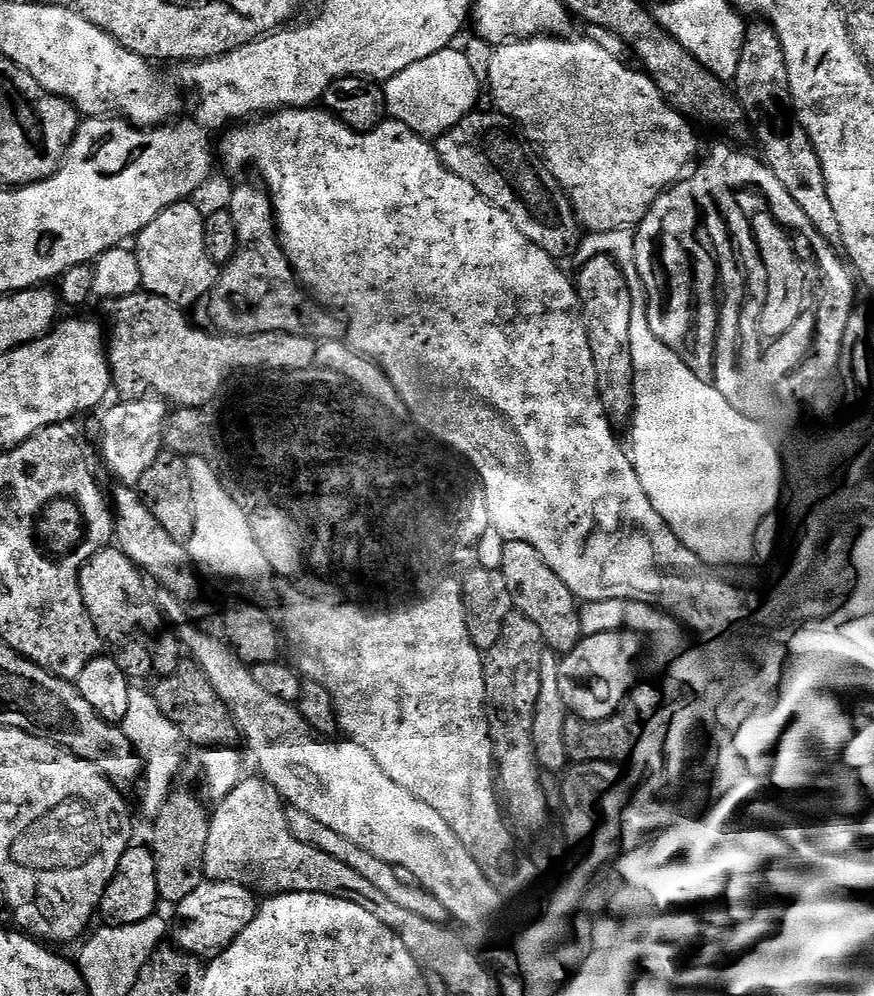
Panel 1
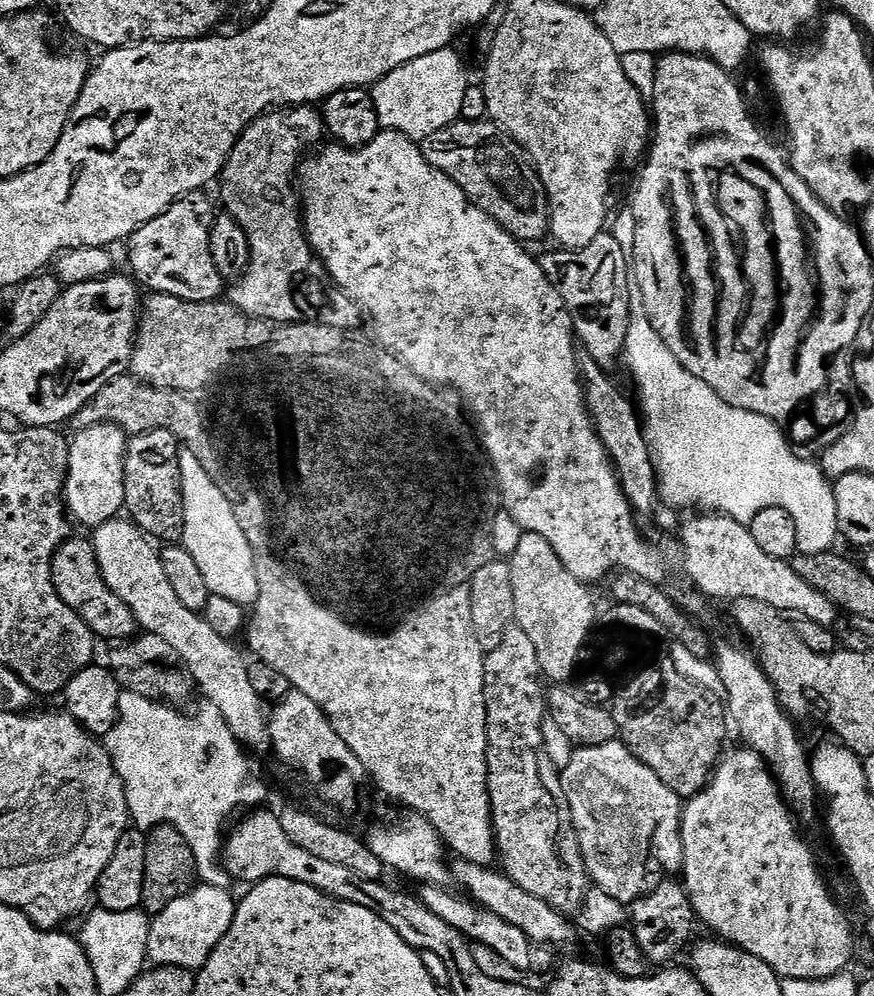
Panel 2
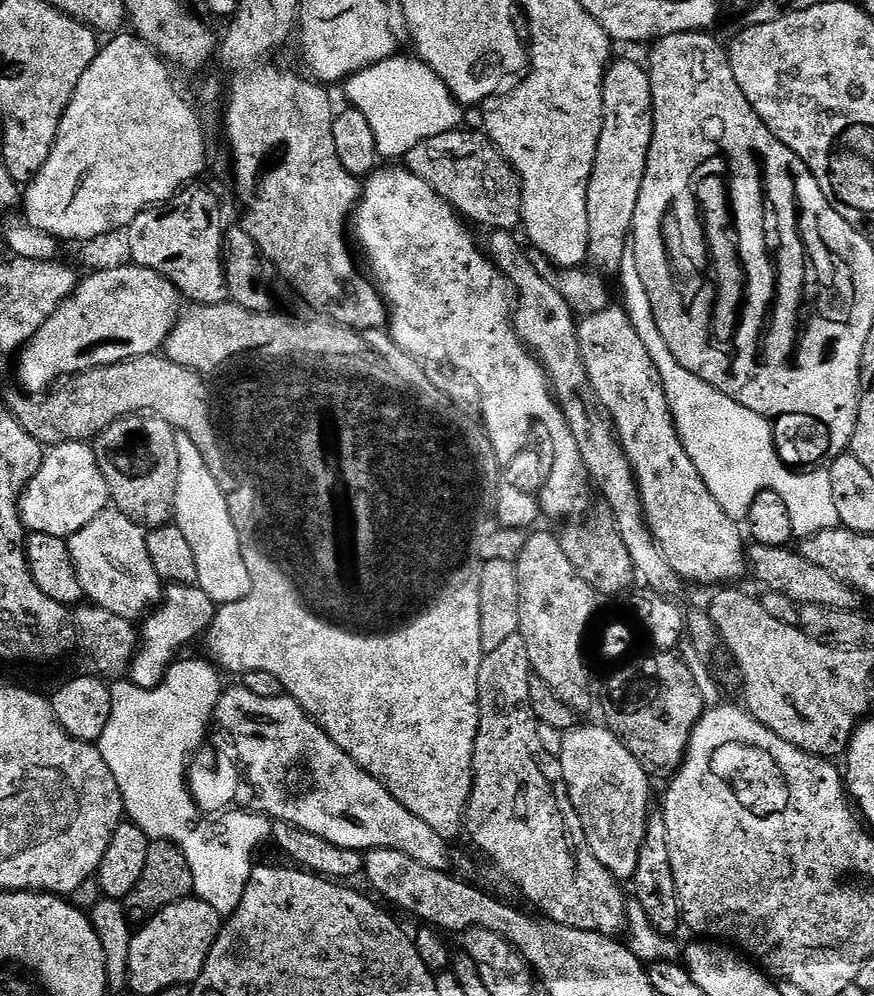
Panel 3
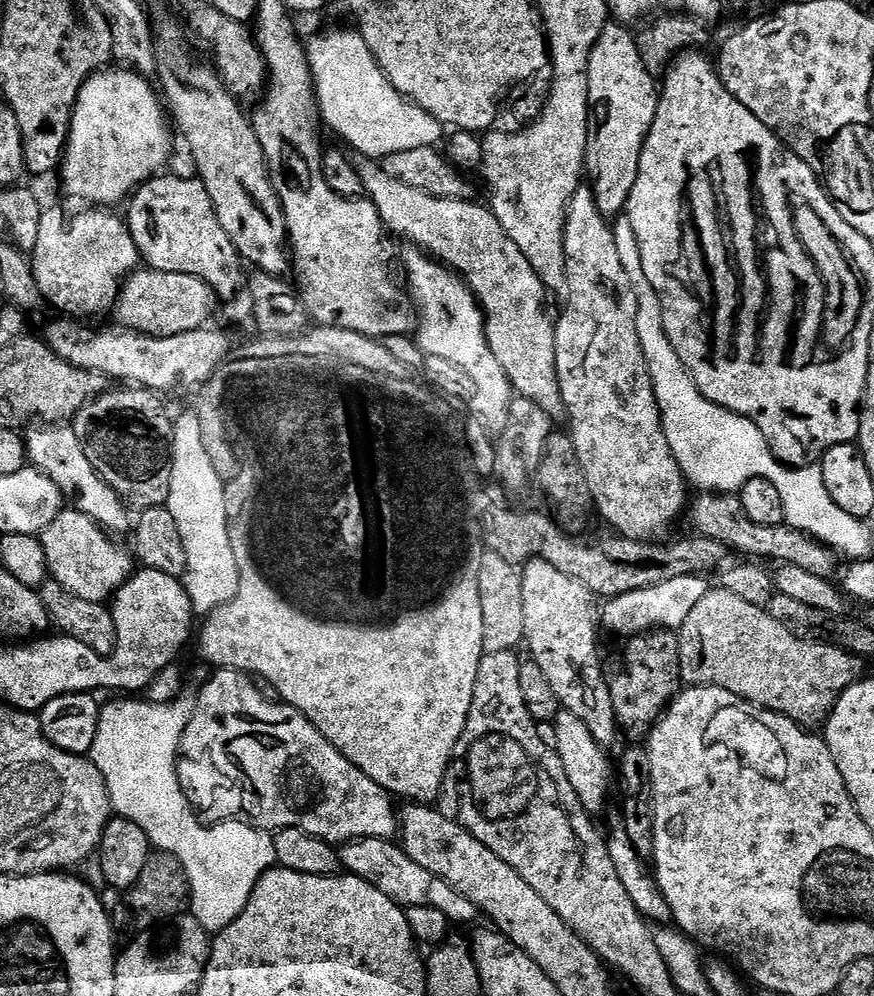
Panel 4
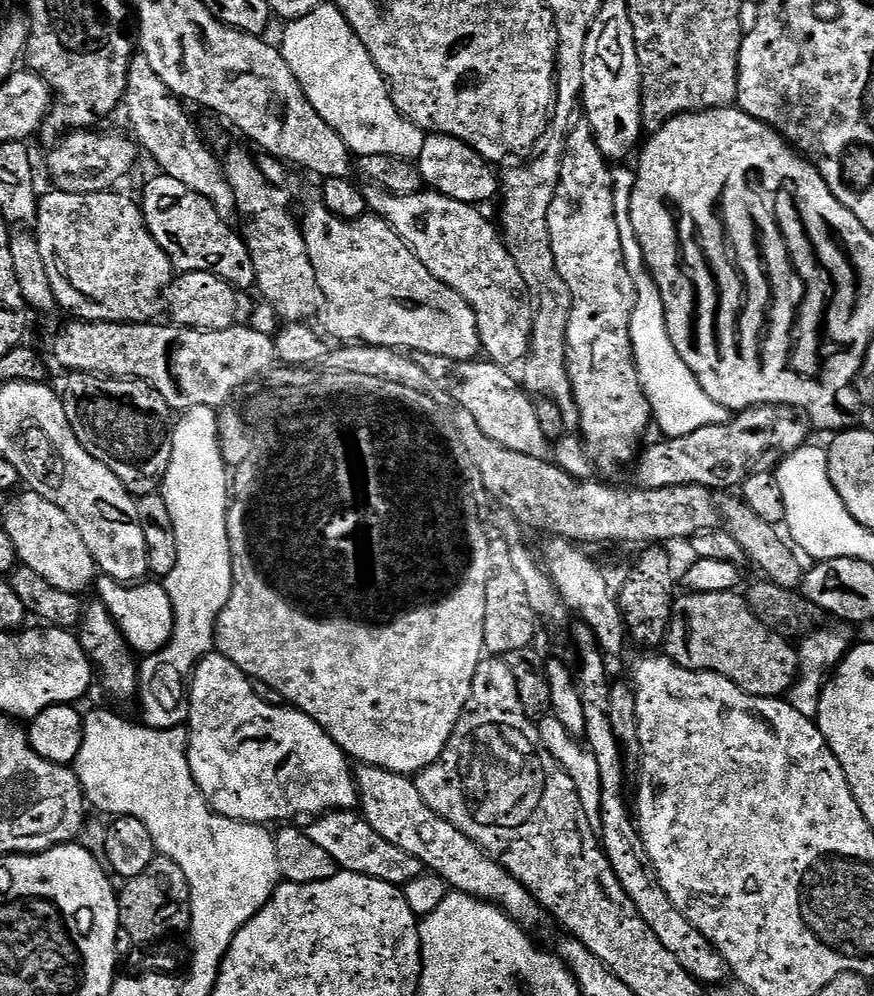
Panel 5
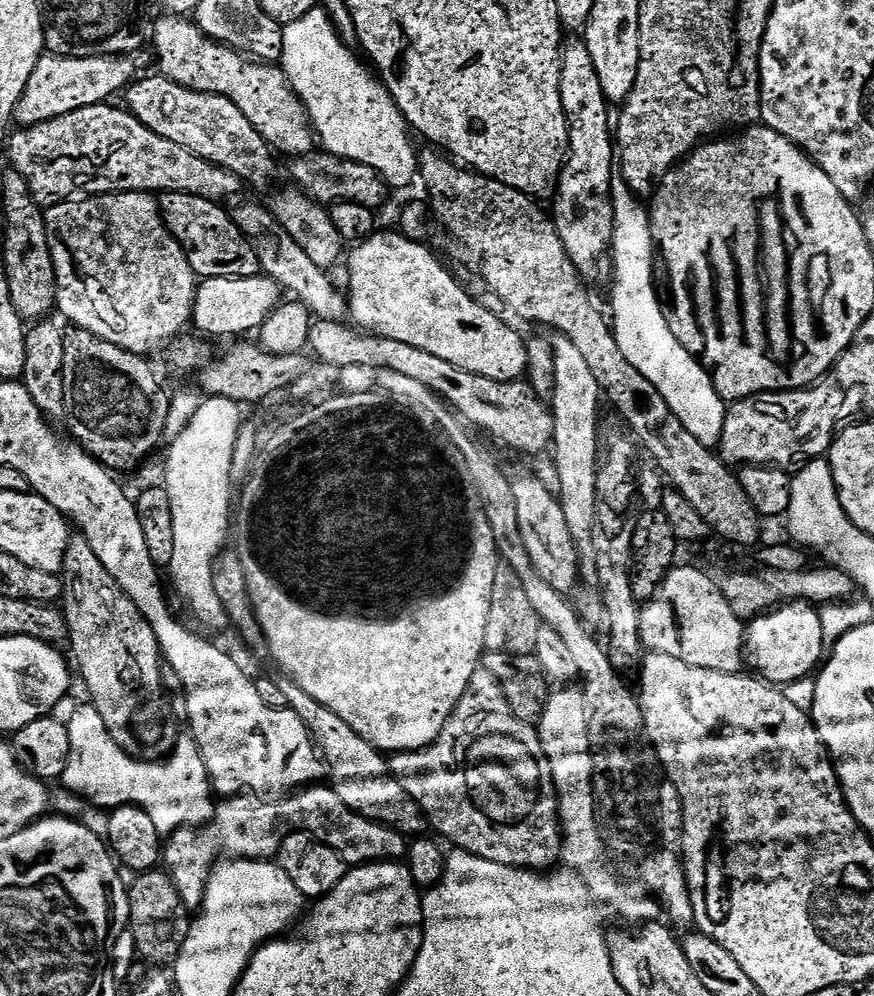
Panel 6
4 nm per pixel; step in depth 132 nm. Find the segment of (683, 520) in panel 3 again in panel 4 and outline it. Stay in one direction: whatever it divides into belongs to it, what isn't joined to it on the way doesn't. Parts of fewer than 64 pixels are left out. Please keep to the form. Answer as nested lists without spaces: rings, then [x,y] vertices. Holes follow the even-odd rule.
[[[581,186],[571,203],[568,205],[568,225],[564,231],[564,249],[568,262],[566,270],[570,290],[566,299],[563,301],[564,313],[558,316],[556,320],[556,373],[560,382],[560,393],[564,398],[567,419],[572,419],[572,428],[570,435],[574,442],[574,450],[578,450],[578,462],[582,462],[582,470],[586,474],[586,482],[590,486],[592,503],[595,511],[600,511],[600,516],[612,528],[617,528],[619,535],[625,540],[643,540],[651,541],[653,538],[664,538],[668,532],[668,527],[679,518],[685,515],[686,509],[690,504],[690,485],[684,479],[684,471],[680,468],[680,463],[676,461],[670,448],[670,442],[664,433],[664,423],[660,417],[660,407],[656,401],[656,391],[650,378],[650,370],[646,362],[646,354],[642,354],[642,342],[638,342],[638,298],[636,297],[636,288],[630,282],[630,274],[626,274],[626,266],[622,266],[622,258],[618,258],[618,242],[613,225],[609,217],[602,214],[598,208],[596,195],[592,192],[591,187]]]

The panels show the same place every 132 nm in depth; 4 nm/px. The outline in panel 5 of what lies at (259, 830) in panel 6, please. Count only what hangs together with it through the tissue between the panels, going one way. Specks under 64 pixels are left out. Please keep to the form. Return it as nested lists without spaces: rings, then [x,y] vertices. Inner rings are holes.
[[[359,811],[325,812],[324,815],[315,817],[309,824],[312,825],[307,825],[308,836],[314,838],[315,844],[322,846],[322,850],[326,850],[330,858],[334,858],[337,869],[366,873],[367,876],[390,882],[396,887],[405,887],[424,872],[423,864],[418,858],[406,854],[400,847],[387,842],[369,823],[365,822]]]

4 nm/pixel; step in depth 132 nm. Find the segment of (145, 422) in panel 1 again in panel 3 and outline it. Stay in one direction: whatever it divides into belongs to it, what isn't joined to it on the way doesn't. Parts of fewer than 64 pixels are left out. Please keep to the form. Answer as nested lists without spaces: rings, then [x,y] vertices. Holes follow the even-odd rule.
[[[87,441],[53,445],[43,464],[20,497],[18,505],[25,529],[68,539],[105,511],[111,503],[109,486],[98,466],[95,447]]]

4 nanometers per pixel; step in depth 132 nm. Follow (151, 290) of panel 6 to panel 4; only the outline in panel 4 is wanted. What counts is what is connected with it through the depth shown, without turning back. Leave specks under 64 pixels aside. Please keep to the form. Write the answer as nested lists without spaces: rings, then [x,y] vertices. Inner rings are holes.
[[[88,206],[85,212],[76,212],[71,216],[60,208],[44,208],[42,230],[38,234],[38,246],[30,253],[34,278],[38,278],[38,290],[45,301],[57,308],[57,313],[68,318],[96,316],[113,307],[124,287],[124,281],[137,271],[141,263],[140,251],[130,234],[123,215],[115,216],[115,211],[100,206]]]

